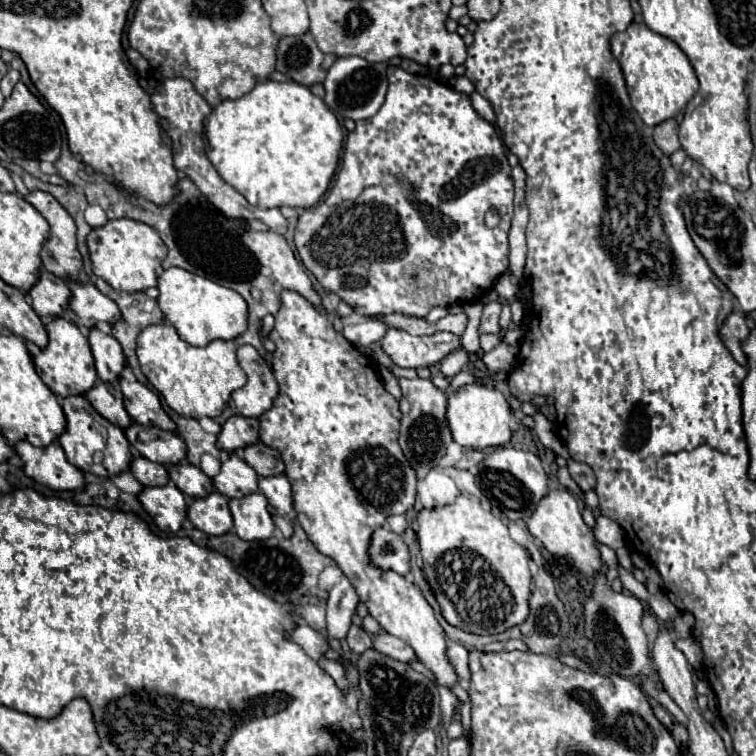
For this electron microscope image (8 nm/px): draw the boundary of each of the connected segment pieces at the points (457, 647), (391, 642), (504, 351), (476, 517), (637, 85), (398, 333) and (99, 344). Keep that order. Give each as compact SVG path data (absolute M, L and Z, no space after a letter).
M453 644L447 650L447 656L451 660L451 664L455 666L457 674L461 680L469 680L469 666L467 666L467 648L461 644Z
M381 632L377 636L373 636L373 648L393 660L399 660L399 662L411 662L415 660L415 652L409 644L405 644L403 640L387 634L387 632Z
M501 342L497 348L494 348L491 352L486 353L486 356L483 356L483 364L489 370L493 370L493 372L497 372L497 370L511 372L515 368L517 354L519 354L517 348Z
M459 494L453 504L421 510L417 514L417 536L423 558L423 572L433 586L435 598L441 604L443 618L467 632L473 634L499 634L527 618L527 598L529 598L529 564L527 552L511 536L507 526L499 520L499 508L483 497L481 503L473 496Z
M633 22L625 32L615 34L611 50L625 74L631 104L649 128L675 118L699 90L699 80L685 52L673 40L649 30L645 24Z
M389 328L381 340L383 352L401 368L433 366L461 346L461 338L451 332L431 336L411 336L405 330Z
M95 326L89 328L87 340L91 344L91 352L95 358L97 376L103 382L115 382L125 366L125 356L123 356L121 344L113 336L101 332Z

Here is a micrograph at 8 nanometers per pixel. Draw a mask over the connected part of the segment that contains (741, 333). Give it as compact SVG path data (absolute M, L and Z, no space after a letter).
M731 312L731 314L725 318L725 322L723 322L721 330L719 330L721 342L723 342L725 348L733 354L735 362L739 362L741 366L747 364L747 358L745 358L745 354L743 354L743 350L741 350L741 340L747 338L747 334L749 334L749 328L747 328L743 316L739 316L739 314L735 314L735 312Z

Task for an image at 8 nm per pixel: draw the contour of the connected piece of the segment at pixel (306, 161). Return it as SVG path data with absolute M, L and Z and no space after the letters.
M267 80L257 84L251 92L237 100L223 100L205 120L205 134L209 144L209 160L217 168L219 176L241 192L247 202L259 208L311 208L329 188L331 176L339 162L343 146L341 126L327 104L315 96L307 86L297 82L275 82Z

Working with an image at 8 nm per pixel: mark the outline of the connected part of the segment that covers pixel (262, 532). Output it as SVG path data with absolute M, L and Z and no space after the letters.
M253 492L239 500L229 500L233 516L233 530L243 540L267 540L275 528L271 514L267 512L267 498Z

